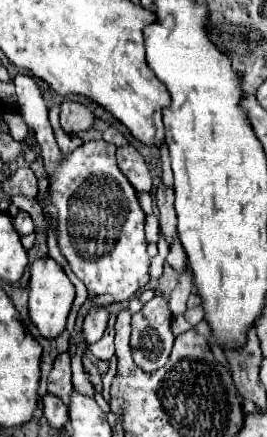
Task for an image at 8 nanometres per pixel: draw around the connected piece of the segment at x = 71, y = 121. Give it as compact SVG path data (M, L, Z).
M62 101L62 113L60 113L60 125L66 133L82 133L88 131L96 121L96 115L88 109L88 105L78 101Z

